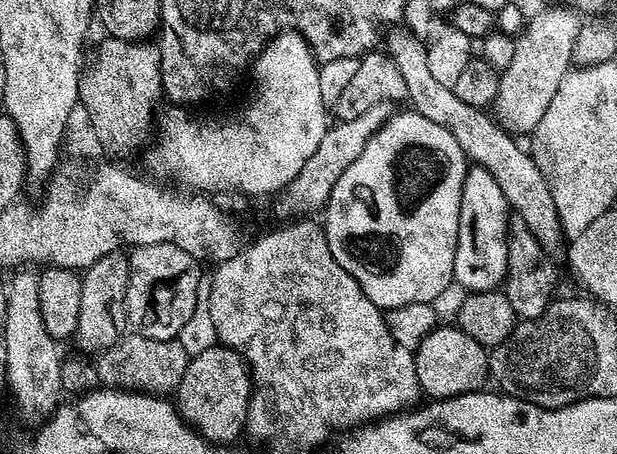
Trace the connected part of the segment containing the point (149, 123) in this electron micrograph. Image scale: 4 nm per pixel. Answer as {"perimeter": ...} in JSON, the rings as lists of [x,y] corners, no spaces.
{"perimeter":[[[109,43],[104,44],[102,48],[100,48],[99,52],[96,52],[95,55],[92,55],[91,64],[88,64],[88,71],[85,73],[84,85],[83,85],[83,98],[86,102],[86,110],[84,111],[87,123],[92,123],[92,136],[96,139],[94,141],[95,147],[105,152],[105,157],[108,158],[116,158],[112,156],[116,156],[119,152],[128,152],[133,146],[140,146],[143,144],[144,139],[147,138],[148,130],[153,129],[154,126],[154,114],[152,116],[152,111],[156,108],[156,99],[161,99],[162,89],[160,87],[160,58],[157,50],[150,50],[149,48],[142,47],[128,47],[126,44],[117,44],[117,43]]]}

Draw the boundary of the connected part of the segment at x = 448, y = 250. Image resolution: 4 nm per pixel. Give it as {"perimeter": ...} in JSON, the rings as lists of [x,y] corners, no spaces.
{"perimeter":[[[411,110],[397,111],[358,148],[322,208],[322,240],[324,244],[332,242],[327,252],[333,264],[349,276],[360,276],[364,280],[360,291],[368,288],[372,292],[369,301],[381,310],[436,302],[452,275],[452,246],[460,209],[458,184],[452,181],[454,158],[432,164],[432,190],[400,190],[392,196],[388,180],[380,194],[380,166],[388,166],[394,148],[404,144],[426,152],[449,152],[453,157],[458,152],[450,132],[438,122]]]}

